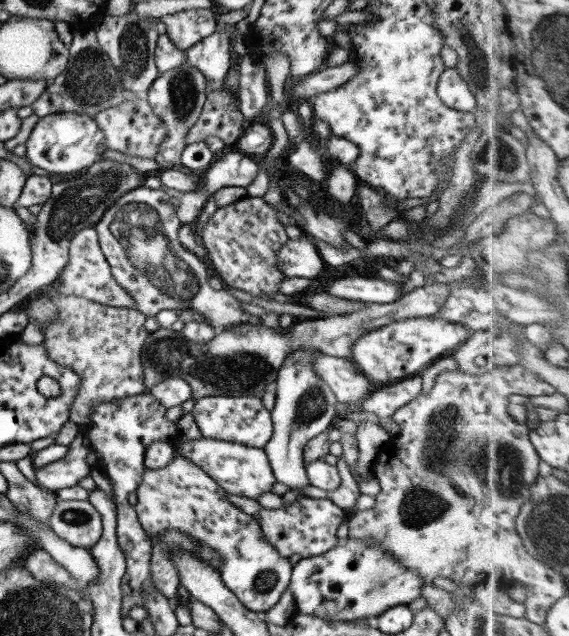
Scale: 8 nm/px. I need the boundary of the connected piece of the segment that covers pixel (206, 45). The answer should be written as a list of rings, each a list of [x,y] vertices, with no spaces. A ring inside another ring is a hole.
[[[216,29],[185,51],[186,61],[196,66],[208,81],[217,86],[223,83],[230,68],[231,30]]]

